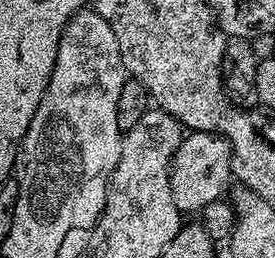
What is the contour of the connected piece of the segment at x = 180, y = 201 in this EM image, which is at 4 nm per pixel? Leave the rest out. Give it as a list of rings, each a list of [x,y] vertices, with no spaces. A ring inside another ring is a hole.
[[[190,131],[171,157],[170,171],[171,191],[177,208],[181,212],[201,212],[207,204],[222,199],[232,185],[231,145],[220,134]]]

